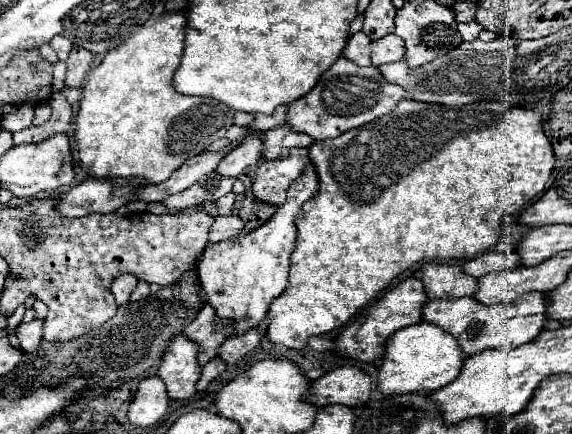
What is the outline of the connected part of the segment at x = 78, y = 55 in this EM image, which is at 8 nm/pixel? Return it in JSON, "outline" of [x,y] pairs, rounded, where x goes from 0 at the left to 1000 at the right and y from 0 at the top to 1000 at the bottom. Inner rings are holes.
{"outline":[[[129,108],[126,113],[126,141],[115,141],[119,150],[119,168],[115,168],[115,196],[119,200],[143,200],[150,168],[157,164],[157,145],[161,145],[161,122],[143,113],[143,108]]]}

